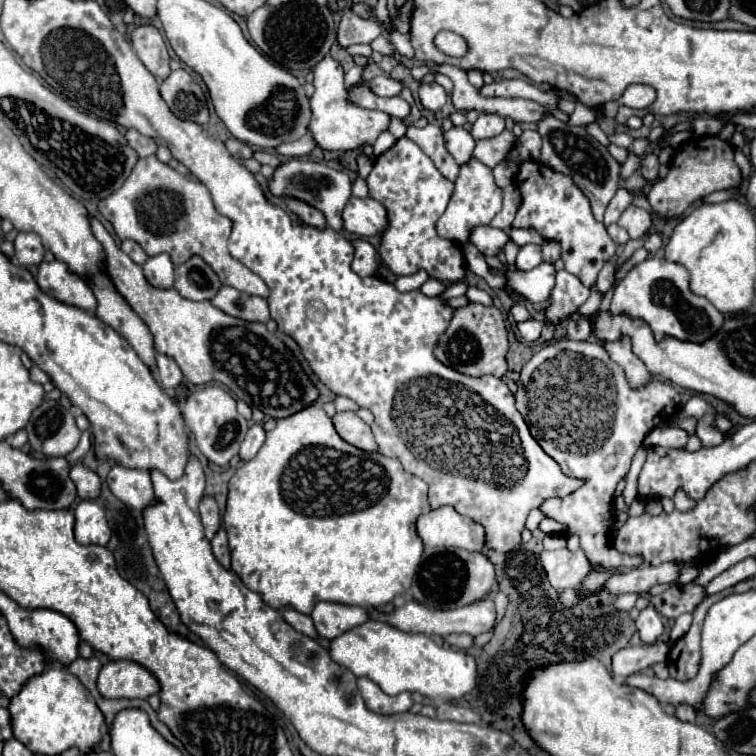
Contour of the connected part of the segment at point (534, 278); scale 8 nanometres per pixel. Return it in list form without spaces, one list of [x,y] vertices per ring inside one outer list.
[[[539,264],[533,270],[527,272],[507,272],[507,286],[509,292],[515,290],[519,294],[523,294],[529,302],[545,302],[551,296],[551,290],[555,286],[555,268],[553,264]]]

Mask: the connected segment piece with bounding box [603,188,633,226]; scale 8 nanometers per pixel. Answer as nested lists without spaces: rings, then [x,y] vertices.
[[[619,188],[619,190],[617,190],[617,194],[615,194],[615,198],[613,198],[613,200],[609,202],[609,206],[607,206],[607,212],[605,212],[603,224],[605,224],[605,226],[615,224],[615,222],[619,220],[621,212],[631,204],[631,200],[633,200],[633,196],[631,196],[625,188]]]

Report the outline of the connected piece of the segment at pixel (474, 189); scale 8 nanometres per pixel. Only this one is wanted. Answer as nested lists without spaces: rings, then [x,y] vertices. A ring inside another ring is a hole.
[[[471,158],[469,162],[465,162],[461,166],[461,172],[455,180],[453,196],[449,200],[447,210],[443,212],[443,216],[437,222],[437,232],[439,232],[439,236],[443,236],[447,240],[465,244],[465,242],[469,242],[471,230],[475,226],[489,224],[493,220],[493,216],[499,212],[501,204],[503,204],[503,192],[493,180],[493,170],[489,166],[485,166],[483,162],[479,162],[477,158]]]

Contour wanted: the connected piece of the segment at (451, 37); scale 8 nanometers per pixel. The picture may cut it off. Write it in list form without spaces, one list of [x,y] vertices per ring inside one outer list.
[[[439,32],[435,36],[435,46],[447,56],[463,56],[467,52],[465,40],[453,32]]]

